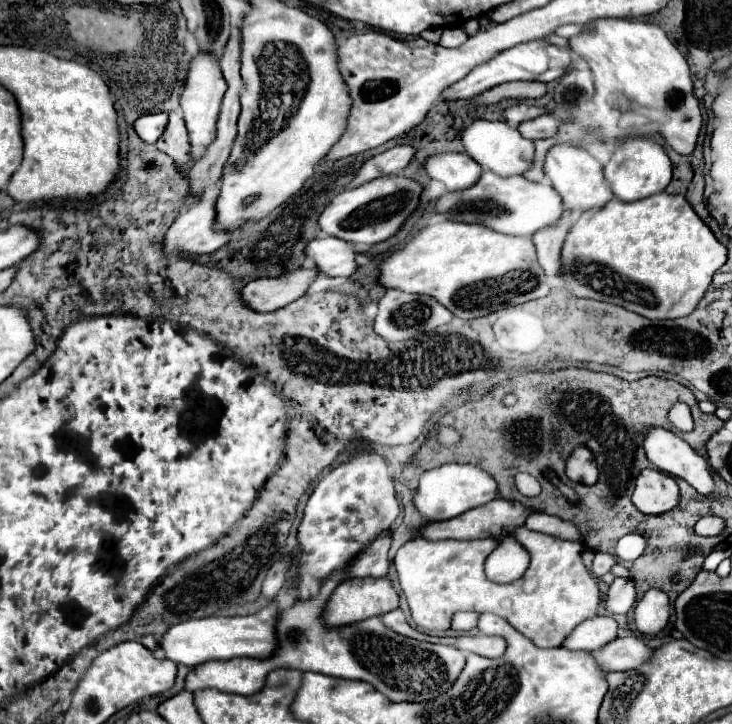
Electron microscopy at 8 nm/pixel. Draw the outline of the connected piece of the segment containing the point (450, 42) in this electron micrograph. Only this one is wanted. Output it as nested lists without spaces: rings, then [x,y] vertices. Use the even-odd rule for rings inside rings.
[[[447,26],[447,28],[443,28],[443,36],[441,36],[439,44],[445,46],[445,48],[457,48],[457,46],[461,46],[467,38],[469,38],[469,36],[467,36],[467,32],[465,32],[463,26]]]

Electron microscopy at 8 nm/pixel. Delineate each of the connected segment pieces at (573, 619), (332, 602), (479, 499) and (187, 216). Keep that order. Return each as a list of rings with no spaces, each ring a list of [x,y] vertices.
[[[525,526],[515,532],[517,540],[531,554],[531,566],[525,576],[513,584],[495,584],[483,574],[483,562],[497,546],[495,538],[423,544],[423,540],[417,540],[415,536],[405,542],[393,564],[415,624],[425,630],[447,630],[455,612],[493,612],[537,646],[559,648],[579,622],[593,618],[599,608],[599,588],[581,562],[583,546],[573,540],[531,532]]]
[[[349,578],[343,580],[329,596],[321,620],[327,628],[341,628],[367,620],[371,616],[383,616],[395,608],[399,608],[399,594],[395,592],[387,578]]]
[[[443,464],[421,474],[413,502],[425,522],[441,522],[487,504],[493,498],[497,498],[497,484],[485,470],[471,464]]]
[[[199,198],[181,214],[165,236],[165,250],[175,254],[209,254],[225,246],[233,234],[243,228],[231,228],[231,232],[215,232],[215,200]]]

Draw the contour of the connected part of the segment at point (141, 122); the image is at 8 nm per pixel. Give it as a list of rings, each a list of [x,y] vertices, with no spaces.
[[[145,114],[135,120],[133,128],[145,144],[155,144],[167,126],[167,114]]]

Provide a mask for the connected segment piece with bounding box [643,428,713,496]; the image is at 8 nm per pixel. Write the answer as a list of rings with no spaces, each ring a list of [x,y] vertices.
[[[647,428],[647,432],[643,432],[643,450],[653,468],[687,480],[705,496],[713,492],[713,478],[707,470],[707,460],[671,430]]]

